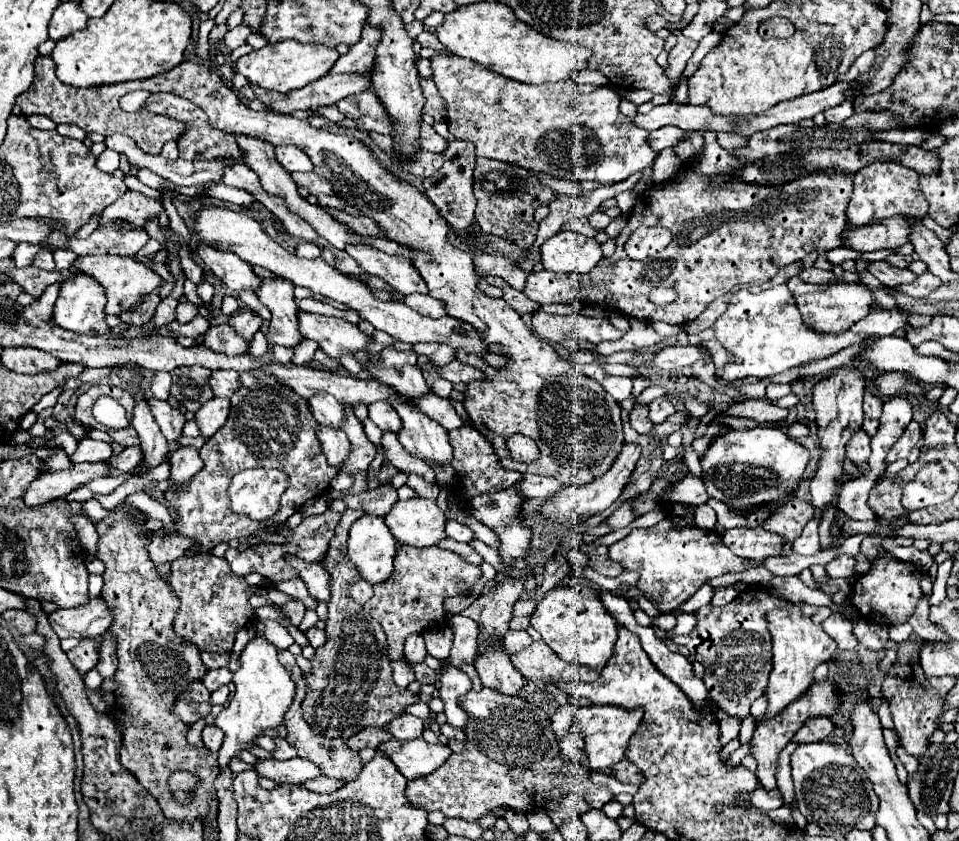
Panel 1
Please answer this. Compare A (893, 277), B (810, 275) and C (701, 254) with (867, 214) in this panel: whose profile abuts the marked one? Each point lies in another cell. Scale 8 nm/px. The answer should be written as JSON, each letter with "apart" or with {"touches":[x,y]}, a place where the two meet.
{"A":"apart","B":"apart","C":{"touches":[849,201]}}

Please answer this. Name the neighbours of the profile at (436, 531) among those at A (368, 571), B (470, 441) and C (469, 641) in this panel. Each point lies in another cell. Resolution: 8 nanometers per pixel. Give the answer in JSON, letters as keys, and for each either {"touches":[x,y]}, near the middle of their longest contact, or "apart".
{"A":{"touches":[390,529]},"B":"apart","C":"apart"}

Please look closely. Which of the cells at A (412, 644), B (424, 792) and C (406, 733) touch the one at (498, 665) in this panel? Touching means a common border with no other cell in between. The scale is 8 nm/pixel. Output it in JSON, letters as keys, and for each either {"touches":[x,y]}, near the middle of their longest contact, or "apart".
{"A":"apart","B":{"touches":[501,692]},"C":"apart"}

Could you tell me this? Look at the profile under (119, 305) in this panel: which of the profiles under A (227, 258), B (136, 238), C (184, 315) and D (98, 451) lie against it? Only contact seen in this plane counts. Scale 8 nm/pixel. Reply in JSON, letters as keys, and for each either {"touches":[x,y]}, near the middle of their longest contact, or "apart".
{"A":"apart","B":{"touches":[106,255]},"C":"apart","D":"apart"}

